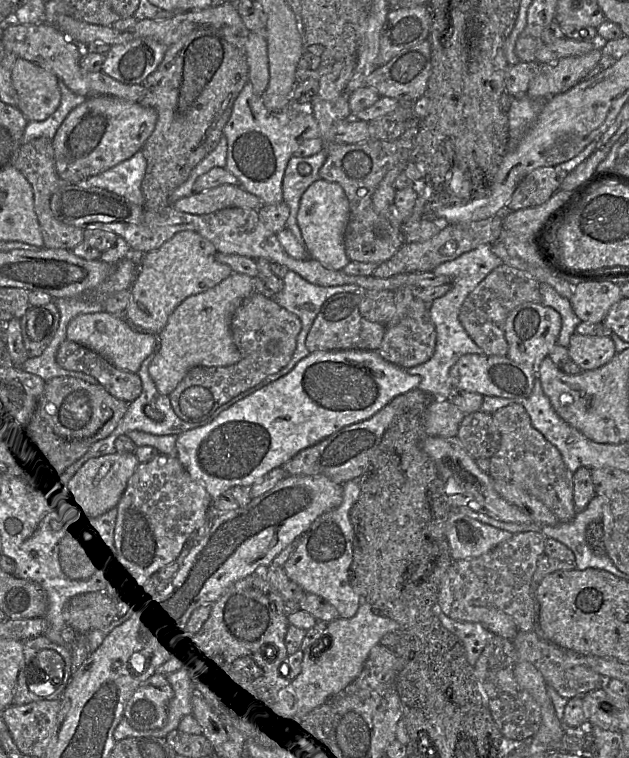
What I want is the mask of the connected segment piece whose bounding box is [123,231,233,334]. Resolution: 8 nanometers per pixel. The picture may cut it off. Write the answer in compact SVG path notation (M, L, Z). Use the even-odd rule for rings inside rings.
M182 231L158 249L141 256L139 270L129 289L130 301L123 314L128 323L141 328L142 333L159 334L174 309L186 298L217 285L233 271L215 259L214 245L193 231Z

